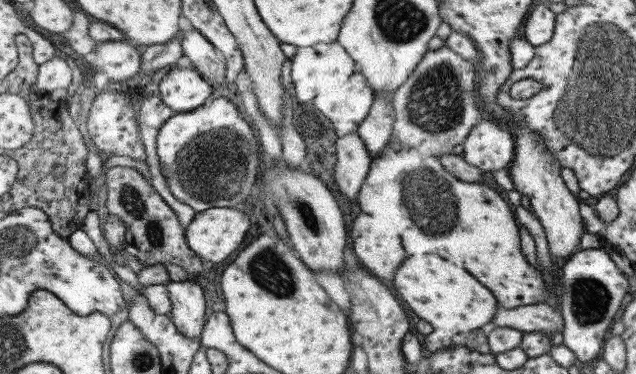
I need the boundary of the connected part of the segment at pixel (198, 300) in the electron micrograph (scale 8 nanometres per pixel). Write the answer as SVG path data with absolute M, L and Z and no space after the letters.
M196 280L188 281L170 281L165 284L165 288L169 293L171 301L170 316L176 323L178 330L185 334L188 338L201 338L205 324L206 324L206 298L204 292L208 289L203 288Z

